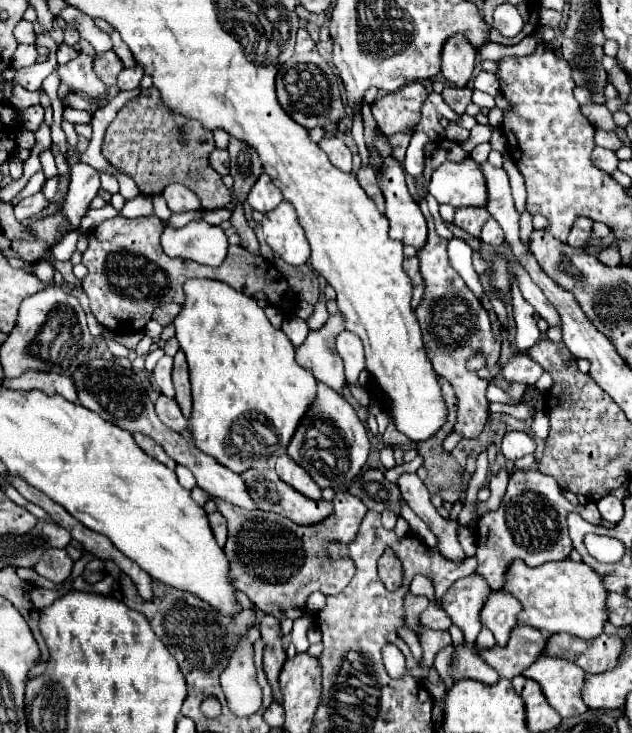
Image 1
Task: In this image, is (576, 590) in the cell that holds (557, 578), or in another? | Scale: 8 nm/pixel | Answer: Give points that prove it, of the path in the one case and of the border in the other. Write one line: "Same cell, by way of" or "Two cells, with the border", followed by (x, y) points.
Same cell, by way of (567, 585)

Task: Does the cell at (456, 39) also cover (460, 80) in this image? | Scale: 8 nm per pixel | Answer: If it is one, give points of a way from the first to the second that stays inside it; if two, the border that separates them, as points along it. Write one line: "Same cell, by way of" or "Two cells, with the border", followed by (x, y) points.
Same cell, by way of (462, 53), (460, 68)

